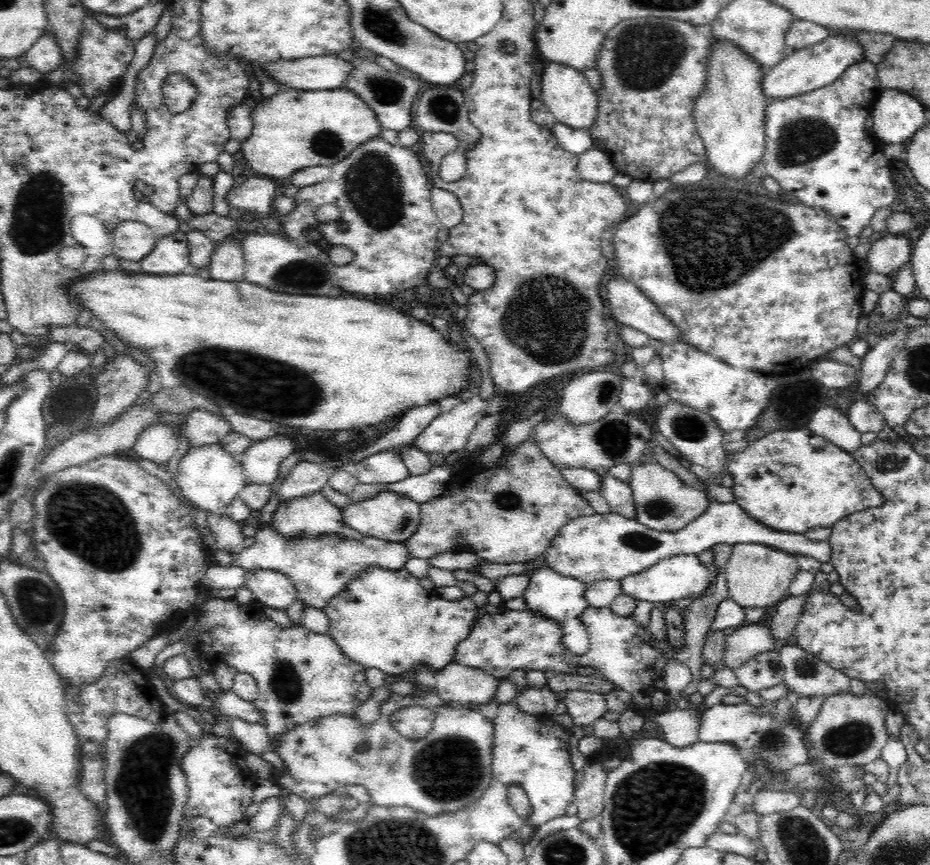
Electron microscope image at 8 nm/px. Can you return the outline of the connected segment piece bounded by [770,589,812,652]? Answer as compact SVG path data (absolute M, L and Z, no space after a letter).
M812 589L800 596L787 596L776 605L770 623L770 633L775 641L774 652L780 652L784 646L794 645L791 640L804 612L808 594L812 594Z

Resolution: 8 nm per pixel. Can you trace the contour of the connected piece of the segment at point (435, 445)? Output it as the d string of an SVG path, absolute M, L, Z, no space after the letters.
M498 392L490 401L484 401L478 396L470 398L468 402L462 401L450 412L441 413L438 418L432 420L424 432L416 438L416 442L412 446L426 453L440 453L444 456L455 453L457 451L465 451L469 440L469 435L474 431L478 421L486 416L486 414L502 414L502 412L510 405L507 394Z

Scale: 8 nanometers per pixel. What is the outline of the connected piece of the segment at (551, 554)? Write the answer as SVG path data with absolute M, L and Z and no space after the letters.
M714 501L696 520L688 523L682 530L666 532L652 530L634 518L619 513L594 514L593 516L576 518L564 524L554 536L552 544L538 557L547 558L547 564L538 568L552 567L560 575L576 577L580 581L621 578L638 574L658 564L662 558L680 556L680 554L702 554L704 550L713 548L715 544L760 543L770 548L777 548L795 555L804 554L816 560L831 562L832 545L828 540L813 541L805 533L791 533L774 530L756 518L752 519L736 503L722 504Z

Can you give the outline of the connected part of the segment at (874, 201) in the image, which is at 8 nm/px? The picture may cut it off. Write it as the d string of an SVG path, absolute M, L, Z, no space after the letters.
M864 59L849 66L832 84L812 92L776 98L765 110L764 168L787 192L788 197L806 206L823 210L844 229L847 236L860 236L864 226L880 208L895 207L896 185L892 179L893 162L886 159L882 143L874 134L869 137L864 122L881 91L877 66Z

